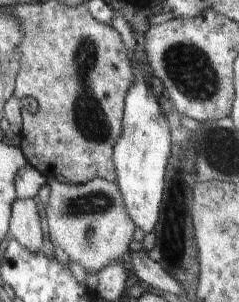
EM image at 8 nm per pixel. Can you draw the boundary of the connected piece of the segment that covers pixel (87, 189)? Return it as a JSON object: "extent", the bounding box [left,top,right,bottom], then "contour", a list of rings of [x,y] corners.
{"extent":[45,178,136,273],"contour":[[[48,178],[49,203],[45,207],[51,241],[61,247],[71,261],[83,265],[85,272],[99,273],[115,260],[123,260],[136,230],[124,206],[117,182],[93,178],[86,184],[71,186]]]}

